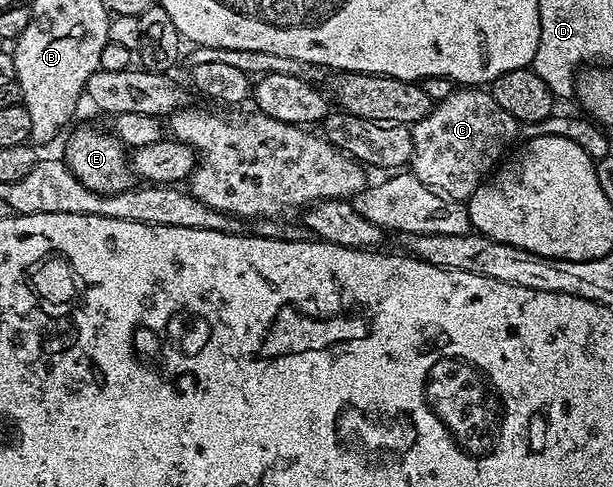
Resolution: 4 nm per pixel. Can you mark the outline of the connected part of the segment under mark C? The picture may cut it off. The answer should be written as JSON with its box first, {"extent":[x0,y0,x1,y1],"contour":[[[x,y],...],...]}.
{"extent":[408,89,520,201],"contour":[[[455,89],[448,97],[444,97],[444,101],[434,103],[427,116],[413,124],[412,130],[414,140],[408,167],[413,175],[447,199],[469,201],[478,186],[485,183],[491,172],[503,162],[504,156],[511,150],[510,142],[519,138],[520,124],[512,117],[512,113],[496,105],[489,90]]]}

